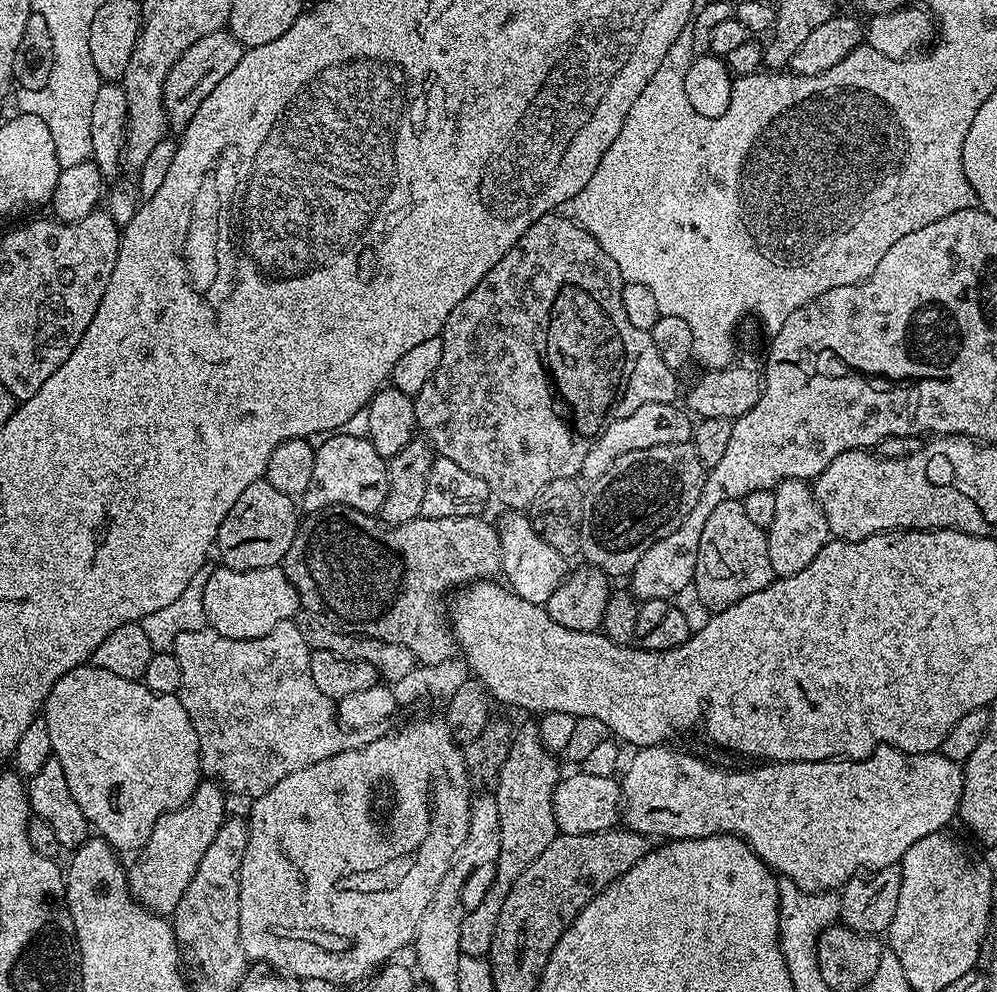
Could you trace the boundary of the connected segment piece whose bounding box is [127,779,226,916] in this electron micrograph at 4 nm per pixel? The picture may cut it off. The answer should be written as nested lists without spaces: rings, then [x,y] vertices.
[[[205,779],[181,808],[158,818],[150,838],[135,853],[135,860],[127,869],[128,888],[141,905],[156,915],[168,916],[175,912],[194,871],[202,862],[202,854],[206,854],[210,842],[214,842],[215,835],[225,822],[224,796],[225,789],[215,780]]]

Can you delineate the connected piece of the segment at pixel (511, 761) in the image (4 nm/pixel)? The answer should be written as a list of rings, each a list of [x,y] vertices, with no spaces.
[[[535,723],[524,724],[515,729],[511,737],[508,757],[505,758],[500,772],[497,774],[494,787],[494,799],[498,806],[498,826],[500,827],[500,845],[498,846],[498,862],[494,882],[479,897],[476,905],[469,907],[464,914],[460,927],[460,951],[465,957],[487,957],[490,946],[494,942],[494,930],[498,926],[498,914],[502,914],[502,902],[506,902],[506,894],[510,894],[510,886],[522,878],[522,870],[554,842],[558,834],[552,792],[557,782],[562,779],[562,771],[556,765],[557,757],[546,750],[540,741],[540,729]]]

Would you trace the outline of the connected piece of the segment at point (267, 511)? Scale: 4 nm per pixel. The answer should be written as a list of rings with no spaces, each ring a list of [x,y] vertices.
[[[267,478],[246,486],[238,502],[230,506],[230,514],[222,518],[222,526],[218,526],[214,548],[217,553],[220,551],[219,563],[239,572],[283,565],[286,550],[290,550],[290,542],[296,537],[296,504],[293,497],[282,494],[282,490],[274,490]]]

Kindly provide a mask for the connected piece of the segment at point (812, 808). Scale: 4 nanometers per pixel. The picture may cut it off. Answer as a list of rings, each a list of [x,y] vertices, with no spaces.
[[[655,744],[649,748],[635,749],[631,754],[632,765],[625,767],[622,772],[622,824],[631,832],[637,832],[649,838],[664,836],[665,841],[669,840],[701,840],[704,836],[715,836],[727,834],[738,836],[745,840],[760,859],[779,874],[783,879],[793,880],[802,890],[807,892],[831,892],[843,889],[844,885],[864,870],[875,870],[885,868],[891,864],[899,864],[900,860],[922,838],[930,834],[947,829],[951,820],[957,819],[960,811],[960,799],[964,793],[964,769],[961,765],[950,762],[950,758],[941,756],[939,751],[923,752],[922,754],[910,754],[899,752],[897,748],[876,749],[871,756],[862,760],[846,760],[837,758],[835,760],[785,760],[783,762],[764,762],[761,768],[740,768],[737,772],[727,772],[724,768],[715,768],[696,756],[687,756],[684,752],[675,752],[664,744]]]

